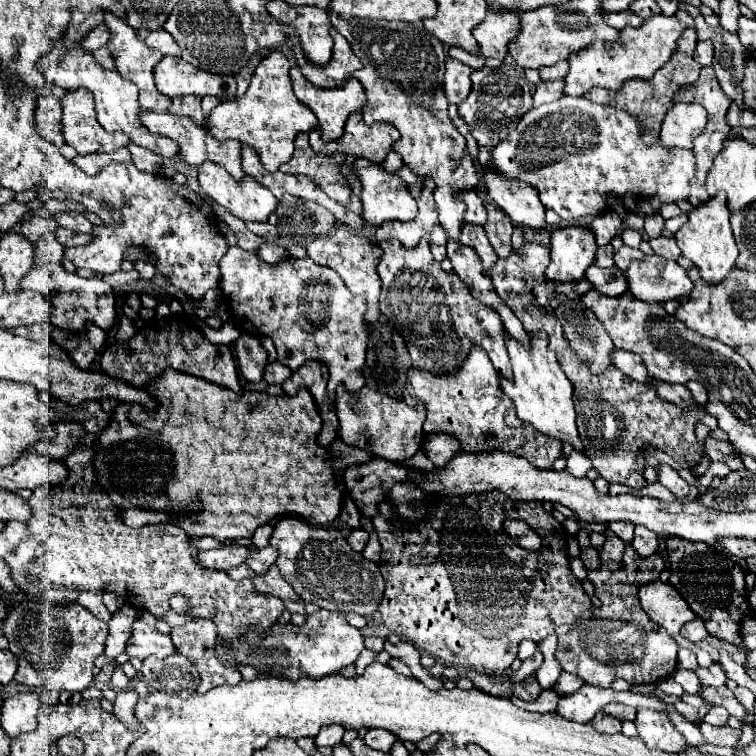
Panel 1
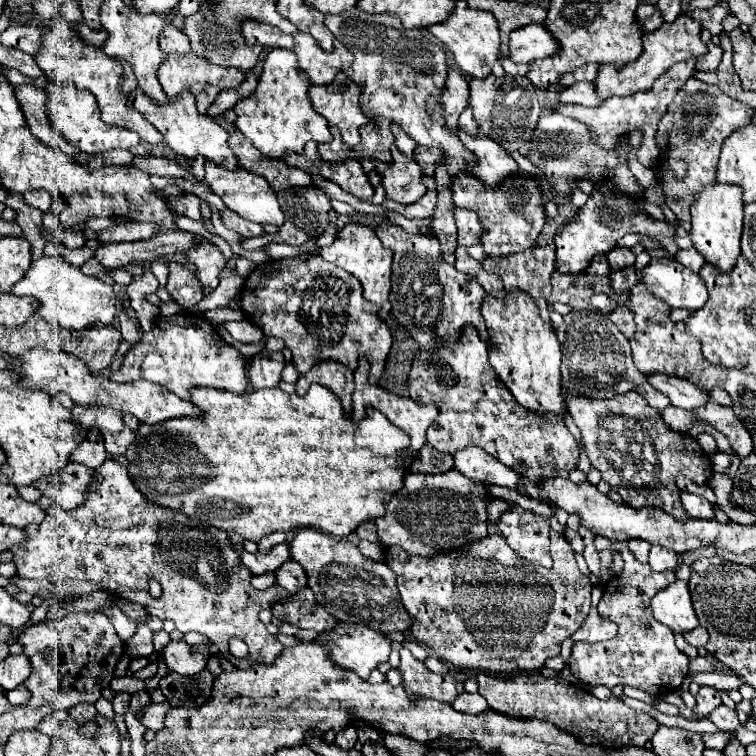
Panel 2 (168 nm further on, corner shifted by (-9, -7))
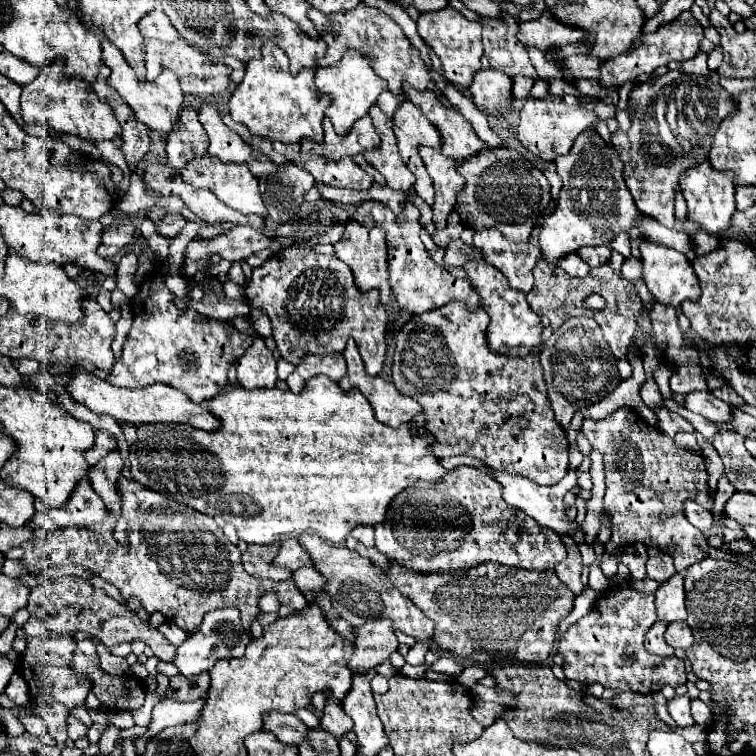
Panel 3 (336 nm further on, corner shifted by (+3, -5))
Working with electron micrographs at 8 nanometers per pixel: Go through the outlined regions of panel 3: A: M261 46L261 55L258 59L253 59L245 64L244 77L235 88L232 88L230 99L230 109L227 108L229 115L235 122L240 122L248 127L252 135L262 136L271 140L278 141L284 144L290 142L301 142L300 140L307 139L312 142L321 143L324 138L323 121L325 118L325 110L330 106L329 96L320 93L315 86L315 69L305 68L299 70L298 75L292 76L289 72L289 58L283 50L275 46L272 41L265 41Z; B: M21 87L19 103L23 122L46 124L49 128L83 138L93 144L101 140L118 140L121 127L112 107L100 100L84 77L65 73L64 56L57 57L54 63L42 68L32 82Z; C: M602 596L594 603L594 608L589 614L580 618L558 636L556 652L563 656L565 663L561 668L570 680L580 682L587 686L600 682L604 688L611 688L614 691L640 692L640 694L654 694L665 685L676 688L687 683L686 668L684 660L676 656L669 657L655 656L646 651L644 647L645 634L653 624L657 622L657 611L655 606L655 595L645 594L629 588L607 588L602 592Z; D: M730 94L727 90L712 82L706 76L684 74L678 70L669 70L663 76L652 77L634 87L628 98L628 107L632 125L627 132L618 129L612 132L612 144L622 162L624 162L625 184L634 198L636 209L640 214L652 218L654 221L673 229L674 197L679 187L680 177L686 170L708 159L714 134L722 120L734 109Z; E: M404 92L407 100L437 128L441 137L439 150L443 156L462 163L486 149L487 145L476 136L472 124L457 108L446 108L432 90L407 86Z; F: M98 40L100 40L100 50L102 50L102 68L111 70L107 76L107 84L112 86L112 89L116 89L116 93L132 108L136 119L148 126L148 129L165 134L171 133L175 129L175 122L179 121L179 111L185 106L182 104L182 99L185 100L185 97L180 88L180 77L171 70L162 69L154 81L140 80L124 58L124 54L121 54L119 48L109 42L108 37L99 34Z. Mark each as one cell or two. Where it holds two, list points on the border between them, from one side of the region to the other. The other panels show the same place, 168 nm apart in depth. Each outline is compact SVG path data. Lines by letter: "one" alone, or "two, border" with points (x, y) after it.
A: one
B: one
C: one
D: one
E: one
F: one

